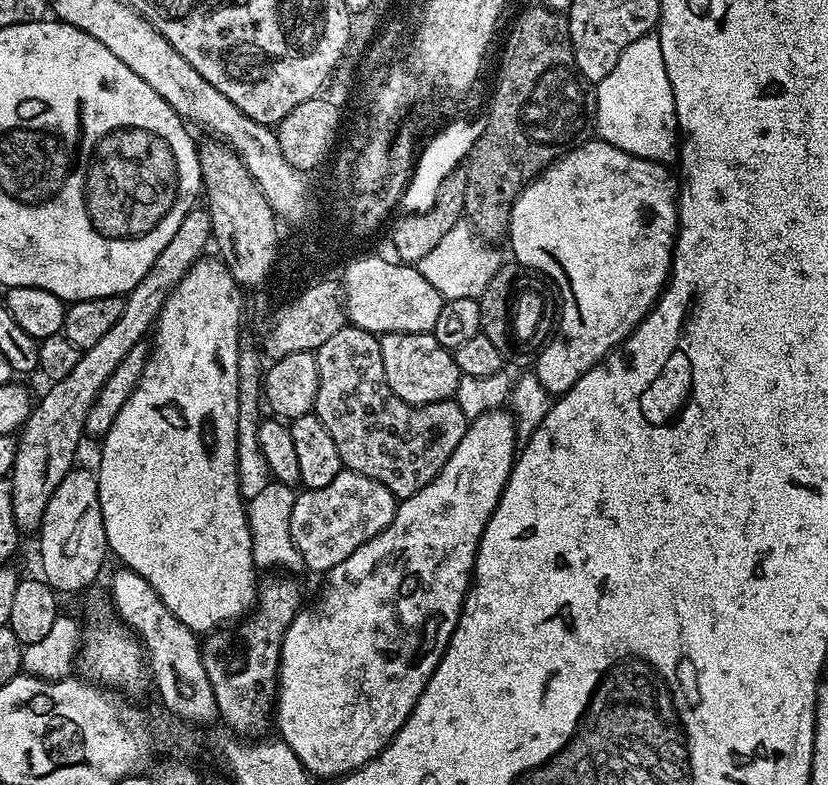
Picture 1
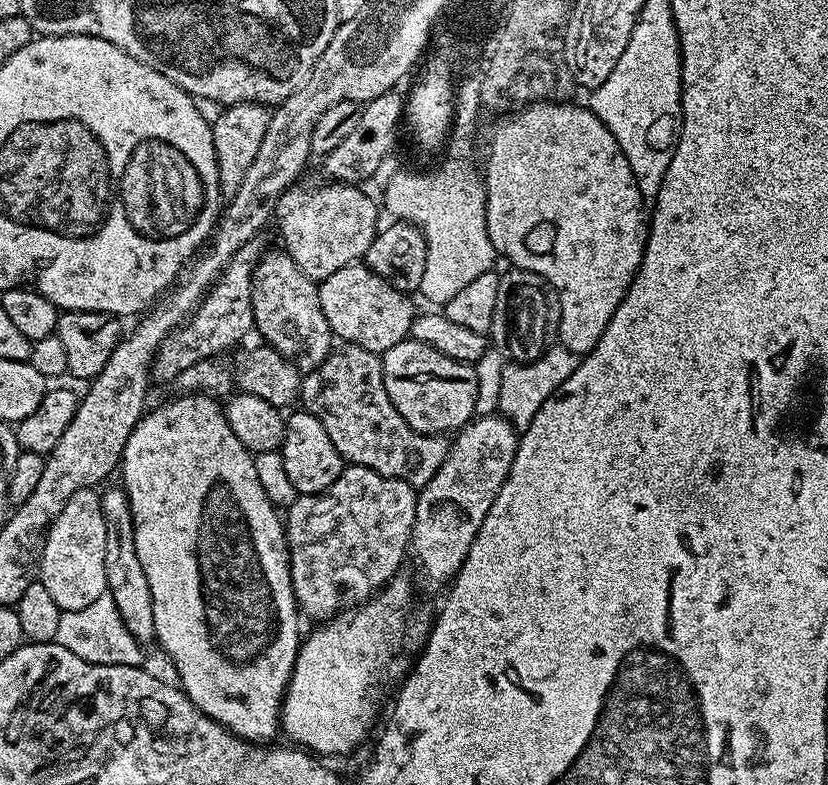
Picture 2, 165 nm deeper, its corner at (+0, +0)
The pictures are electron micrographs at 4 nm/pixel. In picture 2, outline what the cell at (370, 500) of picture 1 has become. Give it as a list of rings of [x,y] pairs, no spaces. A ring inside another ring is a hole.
[[[357,464],[345,467],[343,474],[325,492],[319,492],[317,496],[297,495],[296,501],[286,512],[286,535],[288,538],[288,561],[292,563],[292,589],[296,595],[299,611],[305,617],[313,616],[316,622],[320,622],[345,611],[349,606],[359,606],[371,600],[393,576],[401,571],[400,563],[403,562],[404,556],[406,560],[406,553],[412,542],[417,495],[417,489],[411,488],[406,482],[402,482],[398,478],[386,478],[366,466]]]

